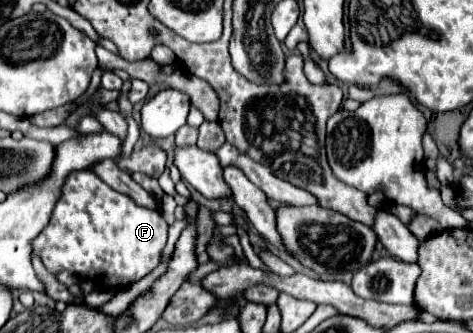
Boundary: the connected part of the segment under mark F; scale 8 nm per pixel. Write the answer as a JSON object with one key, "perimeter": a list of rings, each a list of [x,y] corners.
{"perimeter":[[[78,171],[66,177],[62,193],[54,205],[54,213],[50,215],[50,223],[32,241],[32,255],[40,257],[44,267],[54,275],[58,275],[60,271],[70,271],[82,279],[92,279],[98,287],[116,289],[132,285],[134,281],[148,275],[162,259],[166,239],[168,223],[158,209],[142,209],[142,205],[134,205],[130,197],[108,187],[92,171]]]}

